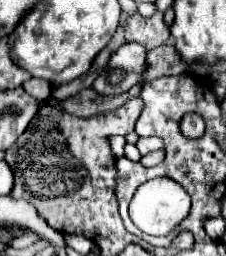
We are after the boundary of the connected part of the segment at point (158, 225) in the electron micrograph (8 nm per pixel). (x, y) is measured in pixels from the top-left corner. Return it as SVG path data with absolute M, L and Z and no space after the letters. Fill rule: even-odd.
M152 179L144 185L138 187L138 191L132 197L130 203L130 219L134 221L134 225L148 233L148 235L166 235L168 231L172 231L182 219L186 219L190 215L190 207L192 207L192 199L188 195L188 191L176 183L174 179Z

